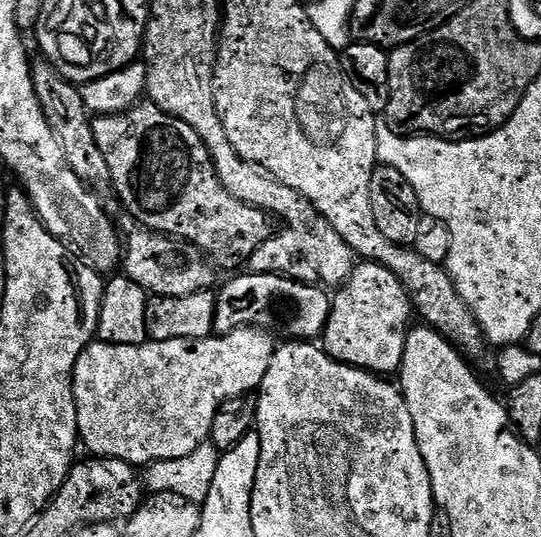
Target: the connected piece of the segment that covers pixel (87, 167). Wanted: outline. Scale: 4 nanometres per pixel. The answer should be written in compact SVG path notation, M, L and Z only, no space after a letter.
M40 59L38 61L32 66L32 80L34 81L35 93L39 99L39 103L43 107L44 116L47 117L47 121L51 125L52 131L63 146L63 151L66 153L67 163L74 169L75 175L85 183L90 185L96 185L92 183L107 184L110 181L109 165L107 165L106 157L103 156L97 141L94 139L92 119L90 113L85 109L85 102L82 101L79 88L75 84L69 82L68 79L62 78L57 72L56 67L48 62L48 60Z

